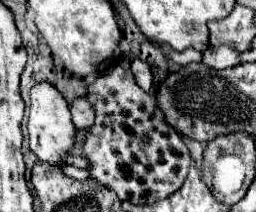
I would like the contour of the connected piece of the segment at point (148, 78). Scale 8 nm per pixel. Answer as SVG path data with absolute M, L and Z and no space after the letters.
M135 58L133 64L131 64L131 70L133 70L133 74L135 74L137 84L139 84L145 92L149 92L151 86L153 86L153 76L151 76L149 64L143 62L143 60L139 60L139 58Z

